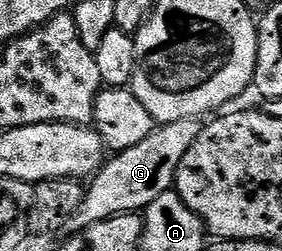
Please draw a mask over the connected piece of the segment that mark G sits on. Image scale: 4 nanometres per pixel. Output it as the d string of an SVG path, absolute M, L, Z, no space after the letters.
M198 119L164 124L156 127L155 132L149 134L149 138L145 138L145 142L137 142L137 146L129 146L129 150L114 153L90 181L91 188L89 184L83 193L81 206L67 220L66 231L68 233L80 232L97 222L105 222L114 216L142 213L153 202L157 202L157 198L161 198L161 194L172 191L175 175L181 166L181 158L185 158L185 154L189 154L189 146L193 146L193 142L197 142L202 129L203 124Z

